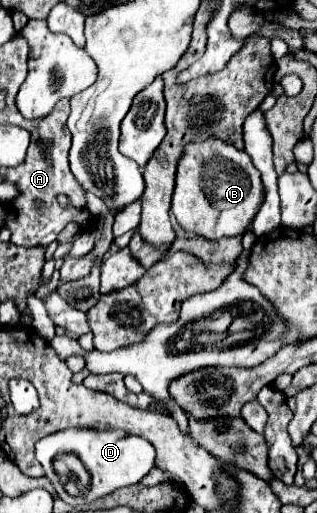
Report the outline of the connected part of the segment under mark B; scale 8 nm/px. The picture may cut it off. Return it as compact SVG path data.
M209 137L203 143L189 143L185 147L177 163L173 193L173 215L185 231L207 239L241 235L247 231L247 225L257 215L261 203L261 173L245 151L239 151L231 143L215 137Z

